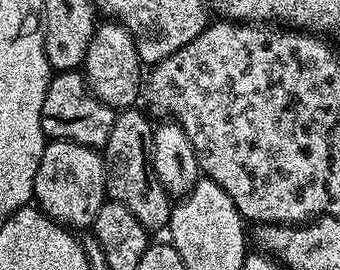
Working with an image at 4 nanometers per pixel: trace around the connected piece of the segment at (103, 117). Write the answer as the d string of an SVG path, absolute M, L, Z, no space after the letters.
M82 70L52 74L41 105L41 129L48 140L64 139L77 145L102 149L113 133L116 108L105 105L87 87Z

